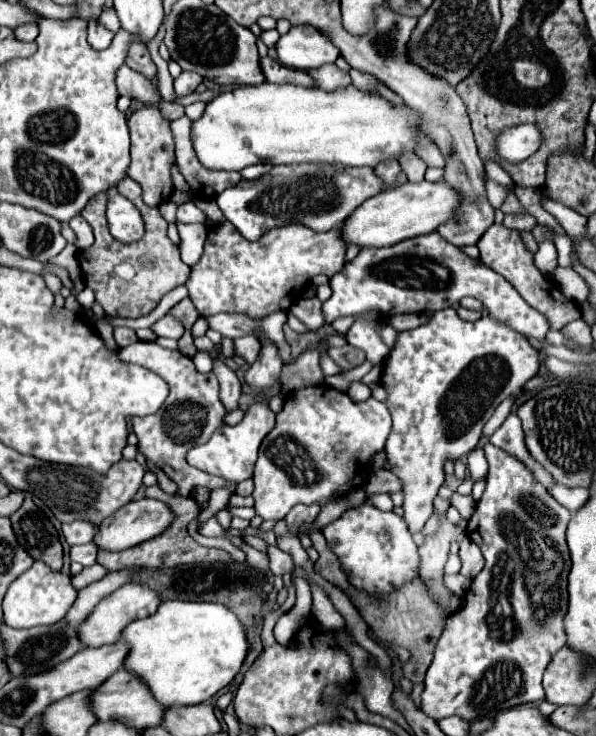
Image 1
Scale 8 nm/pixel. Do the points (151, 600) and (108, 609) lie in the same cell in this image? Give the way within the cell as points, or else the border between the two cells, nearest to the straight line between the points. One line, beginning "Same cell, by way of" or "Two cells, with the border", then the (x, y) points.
Same cell, by way of (129, 598)

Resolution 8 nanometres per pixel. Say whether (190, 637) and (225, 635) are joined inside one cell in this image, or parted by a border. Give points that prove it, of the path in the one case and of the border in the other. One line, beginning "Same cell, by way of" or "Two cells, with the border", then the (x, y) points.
Same cell, by way of (208, 639)

